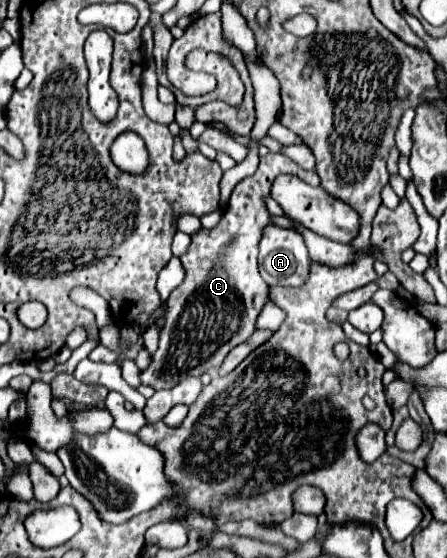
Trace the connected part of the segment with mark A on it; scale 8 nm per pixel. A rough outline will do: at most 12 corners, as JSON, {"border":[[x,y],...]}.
{"border":[[266,226],[258,264],[270,286],[298,288],[310,274],[302,236]]}

